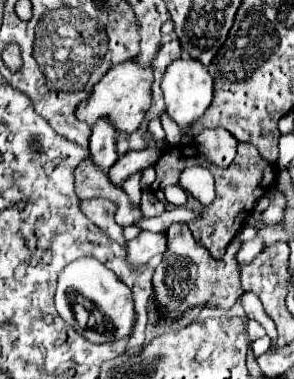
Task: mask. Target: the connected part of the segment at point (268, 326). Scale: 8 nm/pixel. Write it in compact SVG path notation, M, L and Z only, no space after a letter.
M243 293L239 301L241 301L241 305L243 305L245 317L263 325L265 331L267 331L267 335L271 337L271 343L277 345L277 329L275 329L275 323L273 323L273 319L265 313L259 297L257 297L255 293Z

